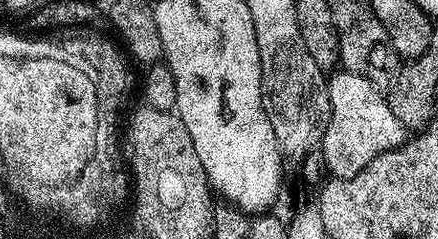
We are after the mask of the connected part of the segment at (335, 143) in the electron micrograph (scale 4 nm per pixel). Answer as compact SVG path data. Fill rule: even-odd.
M340 69L328 79L328 92L332 112L326 125L322 150L331 178L354 177L354 173L362 173L374 157L403 145L406 129L398 117L394 117L387 98L375 83L358 73Z

